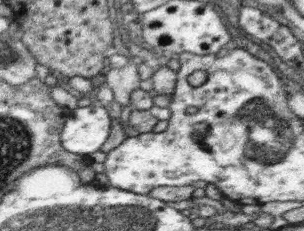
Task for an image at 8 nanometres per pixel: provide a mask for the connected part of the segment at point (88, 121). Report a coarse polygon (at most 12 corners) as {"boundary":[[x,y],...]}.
{"boundary":[[105,106],[68,112],[60,141],[76,155],[100,151],[112,127]]}

